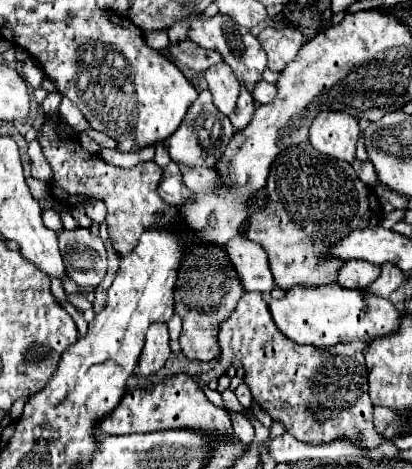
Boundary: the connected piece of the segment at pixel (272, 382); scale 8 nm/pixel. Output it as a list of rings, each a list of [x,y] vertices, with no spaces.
[[[244,293],[232,311],[232,315],[220,323],[218,327],[218,345],[220,355],[208,379],[222,377],[230,367],[244,367],[246,385],[252,391],[252,399],[266,411],[274,421],[282,423],[290,435],[298,441],[306,441],[310,445],[332,443],[338,439],[348,439],[358,447],[376,447],[382,443],[382,437],[374,431],[372,425],[373,403],[368,393],[368,379],[366,379],[366,365],[362,347],[356,343],[340,343],[336,347],[318,349],[312,345],[298,345],[288,341],[274,325],[268,303],[262,299],[260,293]]]

